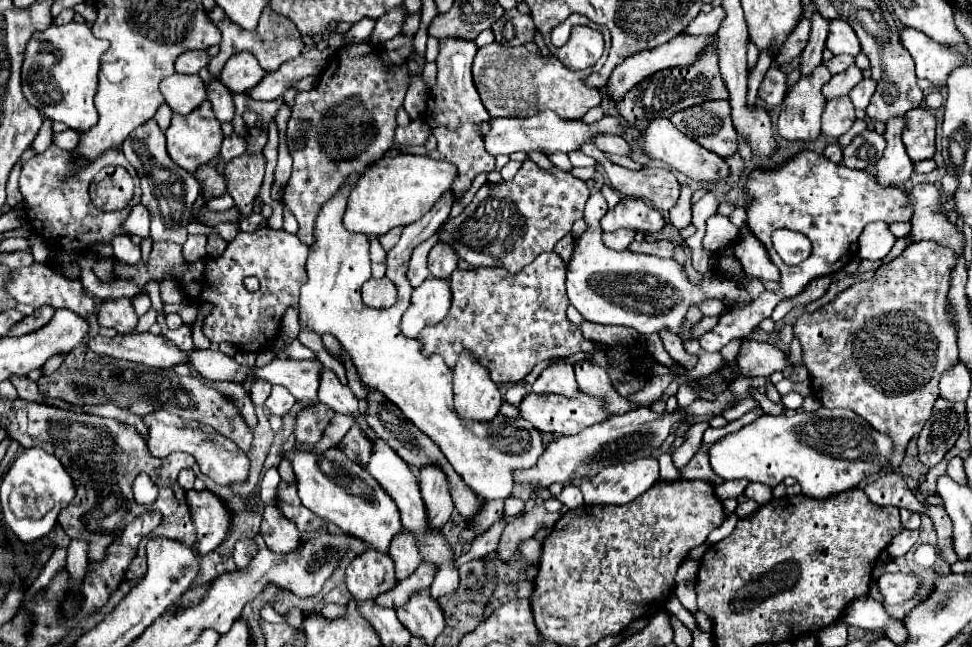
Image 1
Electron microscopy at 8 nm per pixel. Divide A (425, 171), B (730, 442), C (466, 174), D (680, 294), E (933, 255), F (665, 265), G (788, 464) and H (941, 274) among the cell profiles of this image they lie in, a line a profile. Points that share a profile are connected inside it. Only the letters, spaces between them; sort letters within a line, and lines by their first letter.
A
B G
C
D F
E H

